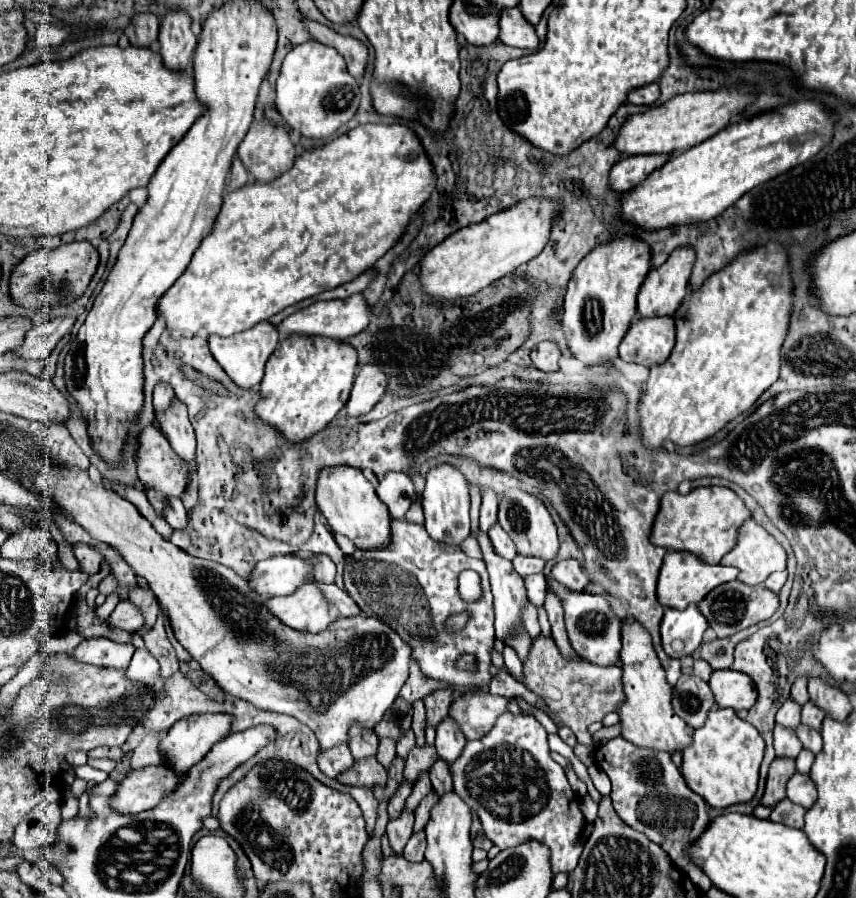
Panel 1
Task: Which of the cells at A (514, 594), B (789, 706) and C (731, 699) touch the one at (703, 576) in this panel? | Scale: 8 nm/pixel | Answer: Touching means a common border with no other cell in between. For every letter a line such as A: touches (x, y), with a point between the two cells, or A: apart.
A: apart
B: apart
C: apart

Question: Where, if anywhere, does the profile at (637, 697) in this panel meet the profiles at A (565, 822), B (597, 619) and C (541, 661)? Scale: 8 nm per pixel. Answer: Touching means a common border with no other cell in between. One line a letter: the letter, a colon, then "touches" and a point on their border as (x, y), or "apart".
A: apart
B: touches (620, 640)
C: touches (622, 688)

